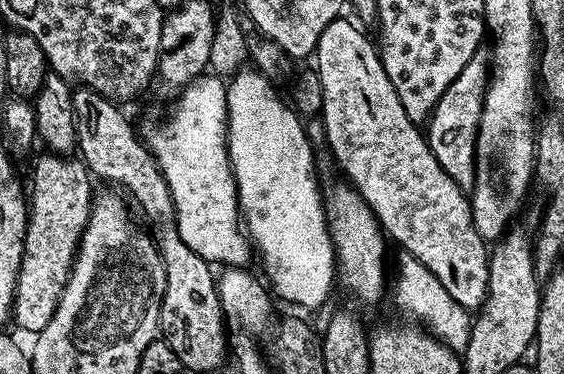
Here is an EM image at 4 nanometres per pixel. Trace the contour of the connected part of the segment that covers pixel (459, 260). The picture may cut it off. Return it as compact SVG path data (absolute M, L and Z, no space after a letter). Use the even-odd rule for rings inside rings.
M341 16L336 18L326 26L326 29L319 37L319 42L316 45L314 55L315 69L322 81L323 108L320 113L320 120L324 124L324 134L328 142L328 146L341 170L346 174L347 181L355 187L363 199L366 200L369 208L372 210L373 217L377 218L381 224L381 229L387 234L387 237L398 242L398 245L403 251L413 254L422 264L426 266L438 278L439 283L450 292L450 297L456 300L462 308L469 312L479 311L484 304L484 298L488 294L488 255L489 247L486 245L484 238L474 226L473 212L471 199L467 193L462 192L463 187L450 179L446 175L445 169L438 164L437 158L430 152L427 137L423 131L417 126L417 123L412 122L406 115L405 108L402 107L401 100L398 99L398 94L394 90L394 86L390 82L390 78L386 75L385 66L381 62L379 49L377 45L360 30L359 25L354 26L347 17Z

